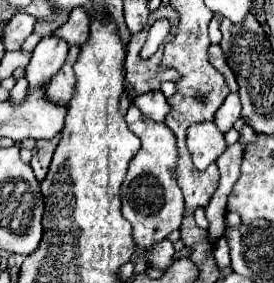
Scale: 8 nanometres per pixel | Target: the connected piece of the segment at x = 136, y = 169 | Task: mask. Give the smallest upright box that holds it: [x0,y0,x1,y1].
[122,107,184,251]

